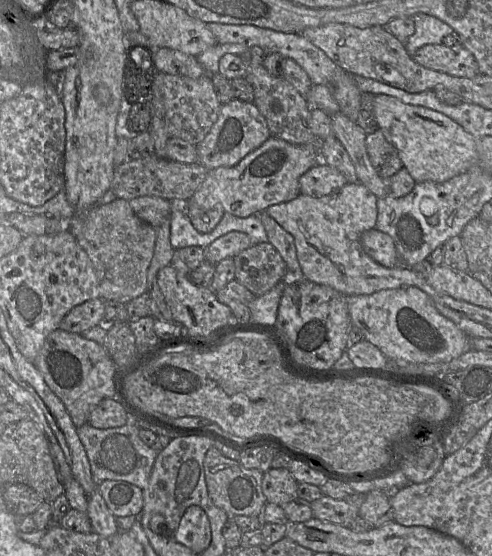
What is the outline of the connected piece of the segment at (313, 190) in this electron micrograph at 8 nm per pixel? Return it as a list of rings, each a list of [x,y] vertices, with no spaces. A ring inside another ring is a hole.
[[[320,160],[300,177],[300,194],[321,197],[339,190],[347,183],[340,171]]]

